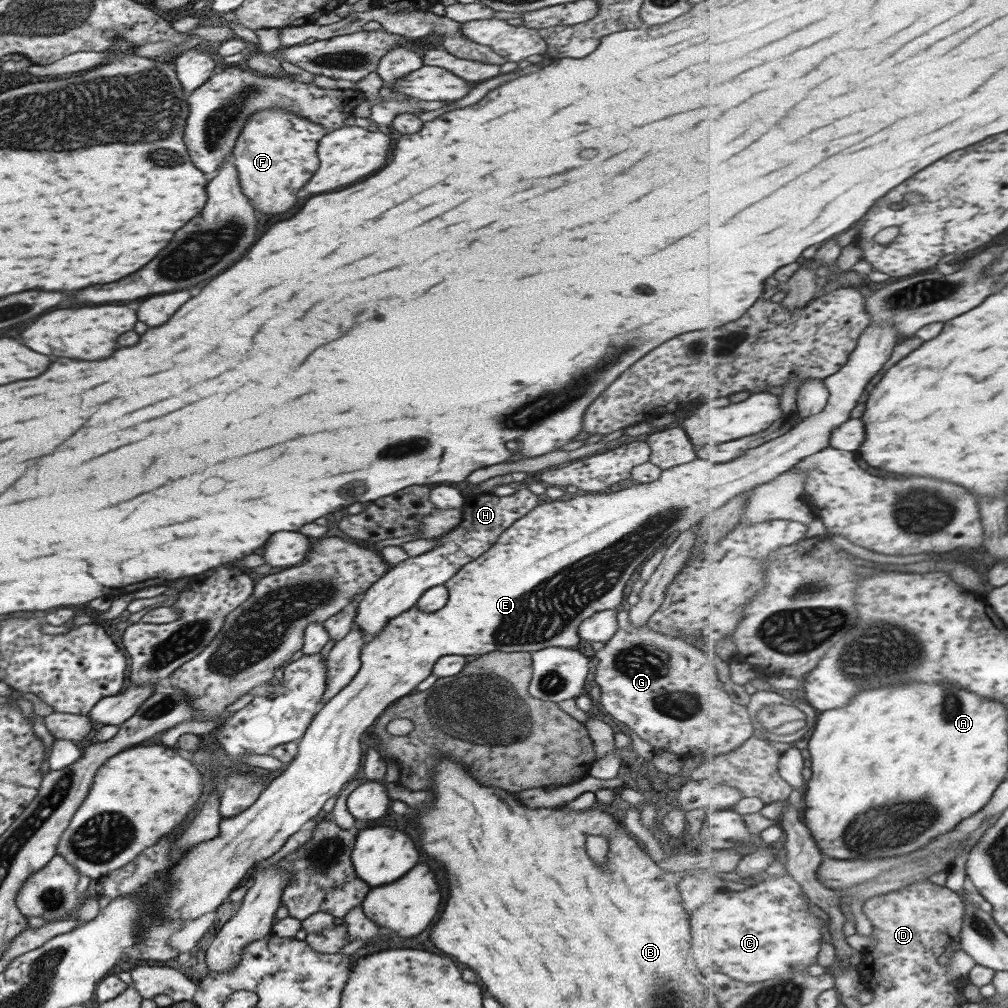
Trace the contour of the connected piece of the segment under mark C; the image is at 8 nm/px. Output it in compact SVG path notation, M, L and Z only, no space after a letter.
M790 875L766 876L759 884L749 886L743 892L723 892L717 900L707 900L695 908L689 916L691 930L691 954L699 956L695 966L701 974L723 972L741 982L765 982L786 976L787 973L803 972L818 962L823 940L823 924L829 925L829 916L812 902L799 882Z

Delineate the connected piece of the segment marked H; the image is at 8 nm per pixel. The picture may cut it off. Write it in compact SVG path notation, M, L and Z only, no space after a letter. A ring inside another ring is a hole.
M525 481L514 484L514 492L507 496L496 496L489 492L477 493L465 499L462 517L446 533L436 536L436 544L430 550L418 556L409 557L389 568L365 592L355 609L354 626L364 632L364 639L371 640L385 623L394 616L407 612L417 603L417 599L431 586L443 585L451 580L457 569L483 554L497 537L512 522L533 510L537 504L537 495L527 489Z

